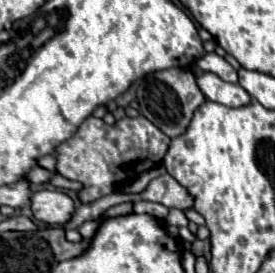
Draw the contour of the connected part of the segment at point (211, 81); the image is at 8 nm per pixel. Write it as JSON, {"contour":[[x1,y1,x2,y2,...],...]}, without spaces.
{"contour":[[203,73,201,77,197,77,197,85,209,101,215,101,227,107,243,107,251,103,251,95,241,85,227,83,215,77,213,73]]}

